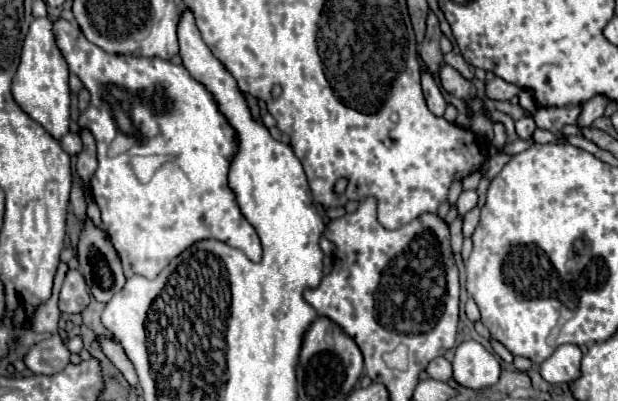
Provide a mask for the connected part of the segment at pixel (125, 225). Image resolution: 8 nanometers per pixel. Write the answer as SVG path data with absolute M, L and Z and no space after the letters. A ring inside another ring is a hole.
M65 19L55 21L55 33L57 33L57 45L63 51L63 57L69 65L69 71L75 73L83 85L91 93L91 103L87 111L79 117L79 125L87 127L95 141L97 141L97 159L99 167L93 173L91 187L93 187L93 199L97 201L103 217L103 231L109 235L111 243L115 245L119 259L123 263L125 277L141 275L147 279L155 279L177 255L181 255L185 249L189 249L193 243L203 239L215 239L221 243L227 243L229 247L241 249L251 261L261 261L261 243L255 233L255 229L249 225L249 221L241 215L235 193L231 191L227 183L229 165L235 155L235 129L227 121L227 117L219 111L219 103L211 95L211 91L193 79L189 71L183 65L173 65L165 59L145 59L145 57L129 57L129 55L111 55L99 49L97 45L89 43L81 29ZM121 113L131 119L131 125L139 131L139 145L131 147L124 152L124 147L115 150L113 140L121 139L117 121L121 119ZM135 155L177 155L175 161L165 163L157 171L157 179L151 179L149 183L141 183L131 167L131 157Z

